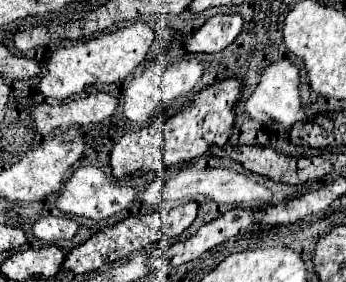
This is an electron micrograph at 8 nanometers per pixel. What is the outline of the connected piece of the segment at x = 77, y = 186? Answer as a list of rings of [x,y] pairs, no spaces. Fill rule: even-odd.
[[[86,166],[86,168],[78,168],[66,180],[64,190],[60,192],[60,196],[56,200],[56,206],[62,212],[68,212],[68,214],[102,220],[102,218],[110,218],[112,214],[118,214],[118,212],[130,208],[138,200],[138,196],[140,196],[140,190],[136,190],[132,186],[122,186],[122,184],[112,182],[112,178],[102,168]]]

